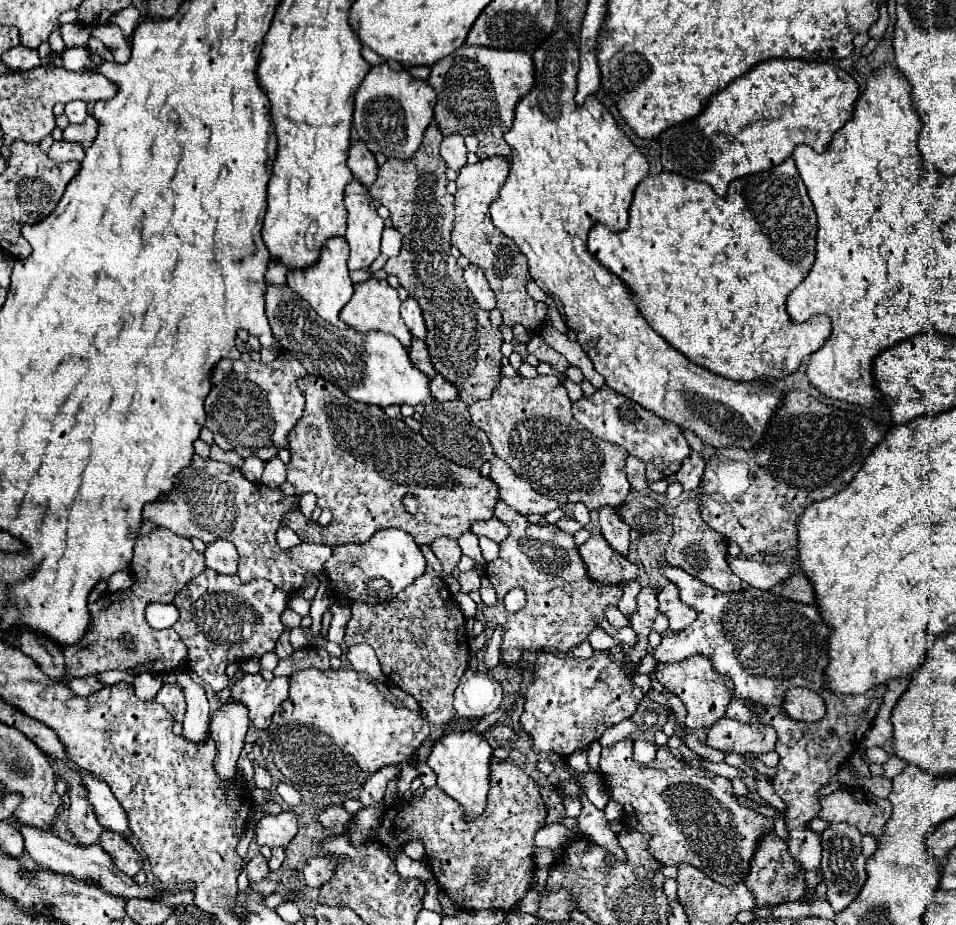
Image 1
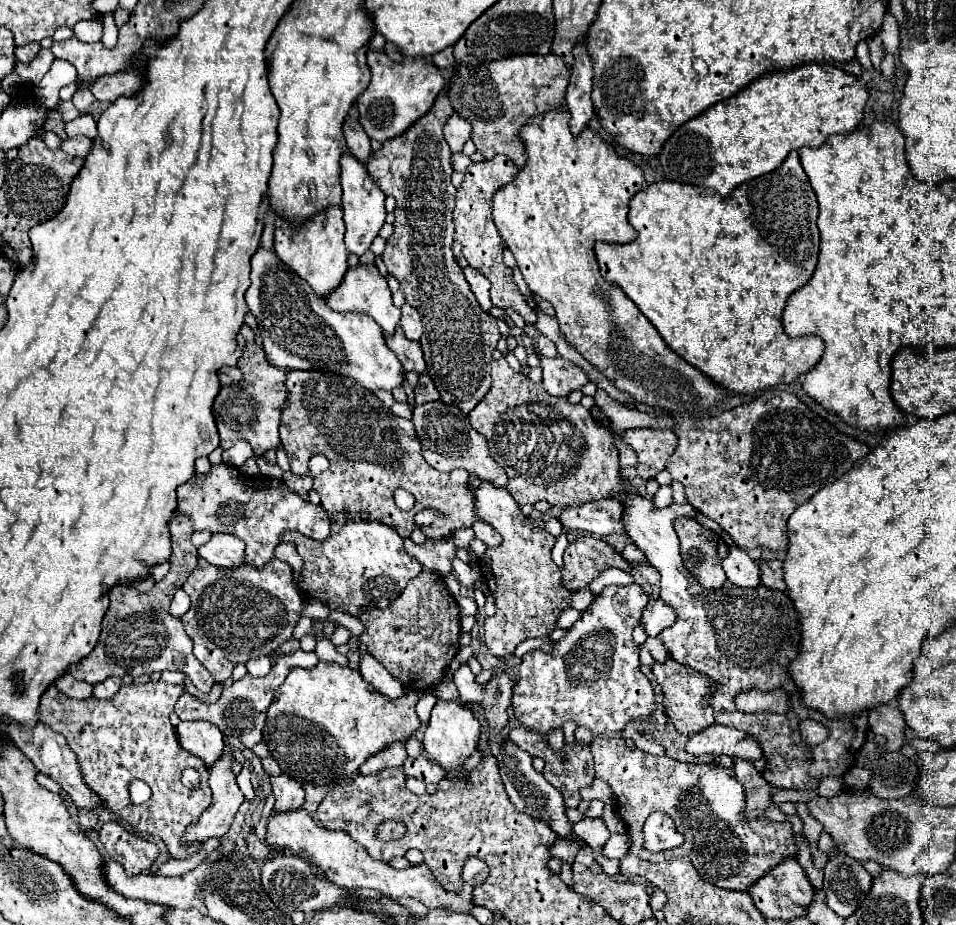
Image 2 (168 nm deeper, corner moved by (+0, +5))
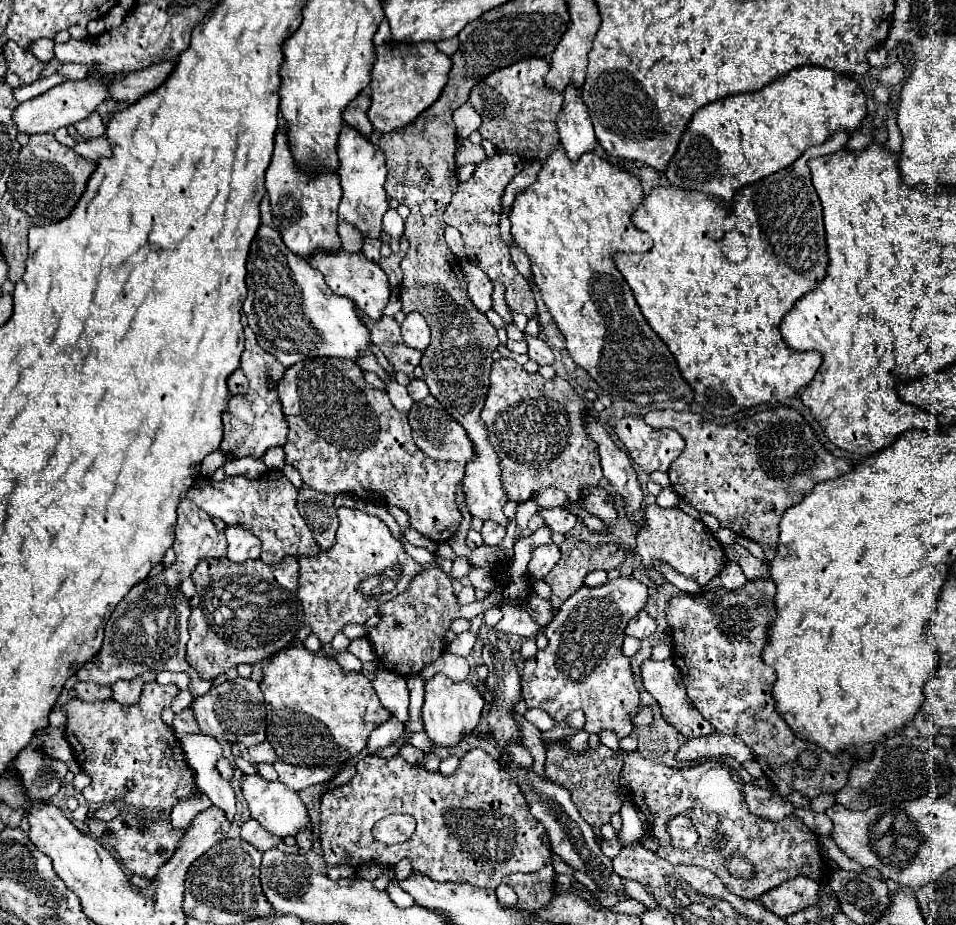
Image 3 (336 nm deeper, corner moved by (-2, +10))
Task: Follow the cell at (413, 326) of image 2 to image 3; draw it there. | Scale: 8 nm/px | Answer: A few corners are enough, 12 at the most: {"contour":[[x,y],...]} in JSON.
{"contour":[[409,313],[401,335],[409,347],[423,351],[429,343],[429,327],[423,315]]}

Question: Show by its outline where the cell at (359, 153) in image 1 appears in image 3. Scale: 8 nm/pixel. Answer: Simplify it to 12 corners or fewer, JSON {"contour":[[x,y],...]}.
{"contour":[[357,95],[343,111],[345,123],[369,137],[369,95]]}

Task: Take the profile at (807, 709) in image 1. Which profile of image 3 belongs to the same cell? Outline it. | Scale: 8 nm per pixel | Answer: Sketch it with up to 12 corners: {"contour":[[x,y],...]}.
{"contour":[[671,659],[643,661],[645,689],[685,737],[711,735],[713,725],[691,705]]}

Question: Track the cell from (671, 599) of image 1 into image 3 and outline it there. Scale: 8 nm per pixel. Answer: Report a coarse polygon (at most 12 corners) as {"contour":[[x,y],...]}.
{"contour":[[643,609],[627,625],[627,635],[645,639],[655,633],[655,619]]}

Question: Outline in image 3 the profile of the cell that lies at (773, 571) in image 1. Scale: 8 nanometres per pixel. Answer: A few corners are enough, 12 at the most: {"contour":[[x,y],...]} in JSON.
{"contour":[[735,561],[719,573],[727,591],[743,587],[749,579]]}

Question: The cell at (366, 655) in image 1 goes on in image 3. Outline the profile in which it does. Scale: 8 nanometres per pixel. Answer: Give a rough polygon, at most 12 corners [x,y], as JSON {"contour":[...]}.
{"contour":[[375,661],[373,689],[383,707],[409,721],[409,691],[403,677]]}

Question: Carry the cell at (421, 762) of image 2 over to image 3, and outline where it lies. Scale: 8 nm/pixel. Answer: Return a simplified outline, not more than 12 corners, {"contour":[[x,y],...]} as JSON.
{"contour":[[403,745],[398,753],[411,765],[421,764],[423,751]]}

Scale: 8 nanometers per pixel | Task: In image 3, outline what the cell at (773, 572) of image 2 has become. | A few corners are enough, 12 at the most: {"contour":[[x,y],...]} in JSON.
{"contour":[[741,545],[725,547],[747,579],[769,579],[771,565]]}

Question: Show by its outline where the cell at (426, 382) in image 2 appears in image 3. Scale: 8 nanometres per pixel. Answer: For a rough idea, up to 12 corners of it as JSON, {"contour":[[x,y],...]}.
{"contour":[[411,379],[407,389],[413,401],[429,395],[423,379]]}

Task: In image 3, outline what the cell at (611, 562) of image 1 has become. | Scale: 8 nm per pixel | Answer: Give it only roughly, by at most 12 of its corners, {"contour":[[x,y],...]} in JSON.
{"contour":[[561,543],[561,559],[545,577],[559,605],[589,571],[615,569],[627,553],[619,543]]}

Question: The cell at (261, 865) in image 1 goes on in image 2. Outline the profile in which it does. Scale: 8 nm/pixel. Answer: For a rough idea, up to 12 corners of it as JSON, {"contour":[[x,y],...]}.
{"contour":[[255,832],[245,836],[247,848],[255,860],[266,860],[271,850]]}

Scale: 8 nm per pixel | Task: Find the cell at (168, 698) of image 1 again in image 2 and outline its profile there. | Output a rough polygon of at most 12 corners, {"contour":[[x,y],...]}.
{"contour":[[315,652],[281,655],[265,678],[243,676],[215,704],[183,694],[181,720],[207,720],[245,748],[261,742],[273,692]]}

